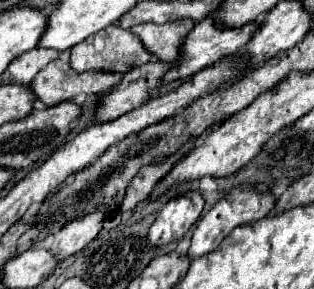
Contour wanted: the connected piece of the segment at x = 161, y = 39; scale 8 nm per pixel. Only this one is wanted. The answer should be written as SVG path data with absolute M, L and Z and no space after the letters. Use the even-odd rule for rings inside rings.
M177 20L167 24L139 24L133 26L131 32L141 38L147 52L157 56L157 60L175 62L189 28L193 28L193 20Z

